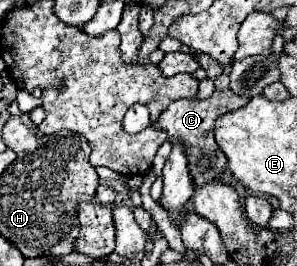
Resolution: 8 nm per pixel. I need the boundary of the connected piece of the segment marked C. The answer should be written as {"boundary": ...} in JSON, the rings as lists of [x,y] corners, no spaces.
{"boundary":[[[214,90],[214,94],[210,98],[204,98],[204,100],[200,100],[198,96],[182,98],[182,100],[172,102],[166,108],[166,112],[162,112],[162,118],[156,122],[156,126],[168,132],[170,142],[178,142],[186,150],[188,170],[190,170],[196,186],[222,178],[222,172],[226,170],[226,156],[222,154],[222,150],[218,148],[216,140],[214,140],[214,120],[220,114],[238,110],[246,104],[248,104],[246,96],[238,96],[232,90]]]}

